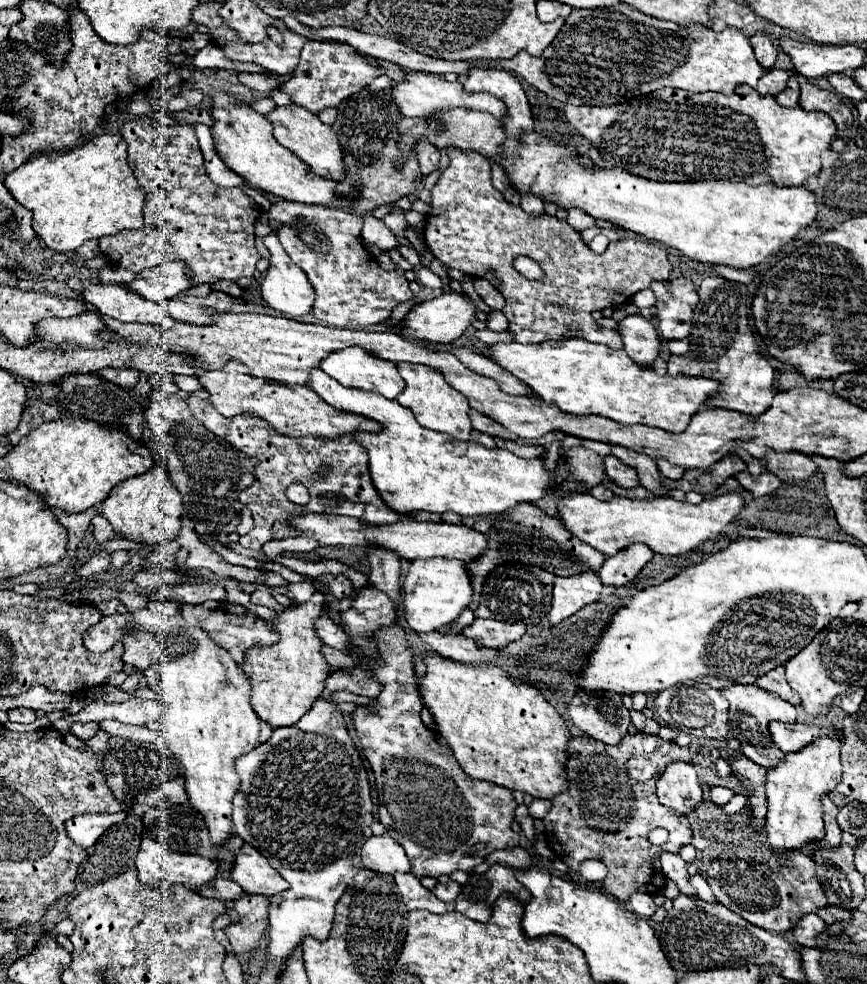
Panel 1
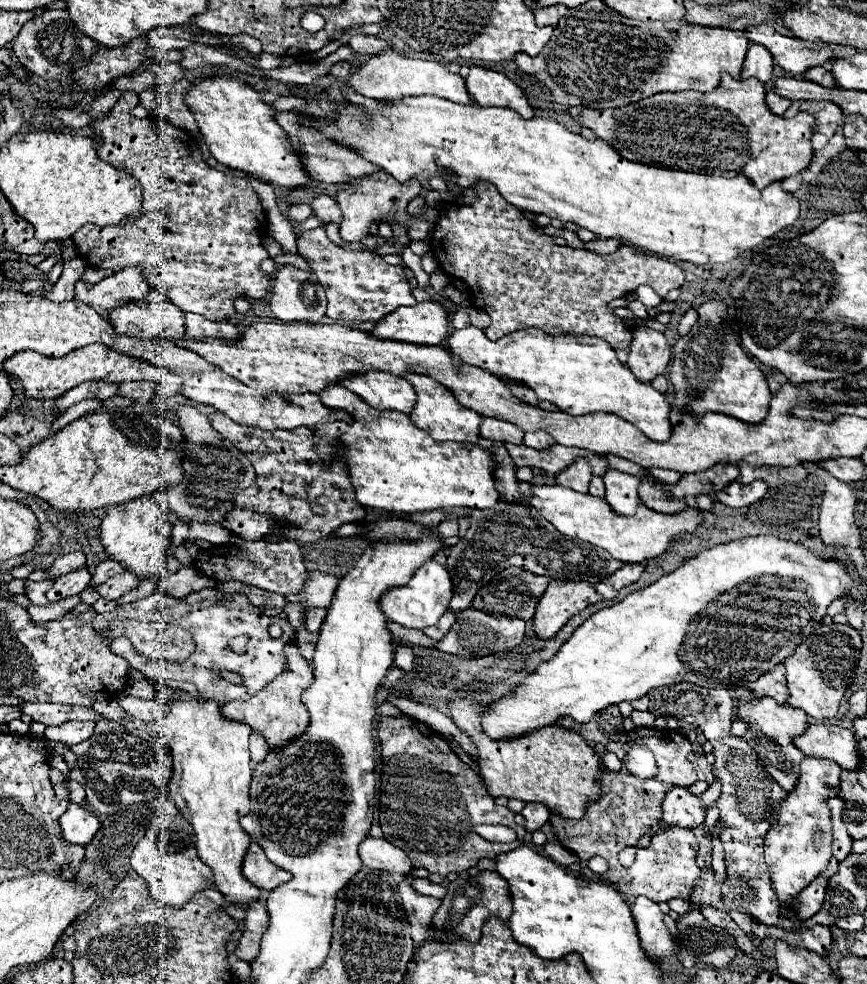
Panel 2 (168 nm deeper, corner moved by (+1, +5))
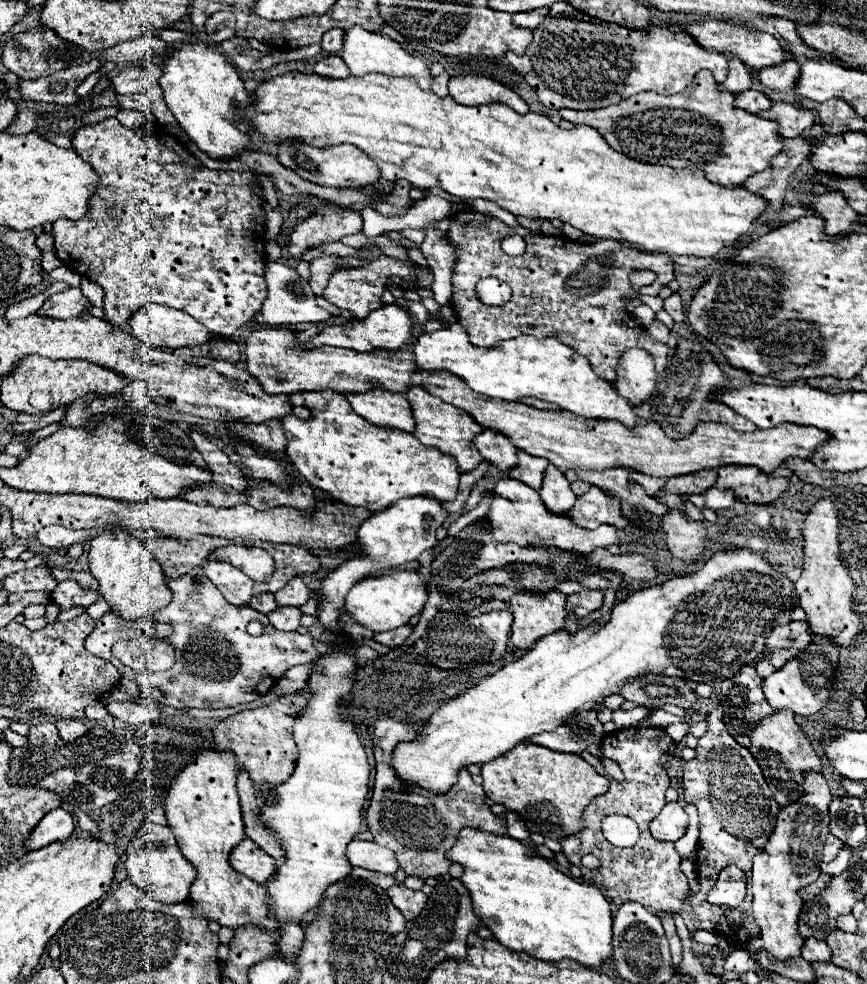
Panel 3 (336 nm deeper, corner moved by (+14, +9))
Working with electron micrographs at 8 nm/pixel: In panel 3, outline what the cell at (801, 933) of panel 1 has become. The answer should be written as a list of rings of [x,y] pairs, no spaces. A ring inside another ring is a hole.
[[[814,937],[804,939],[802,959],[806,959],[808,963],[814,963],[814,961],[828,961],[830,957],[832,957],[832,951],[826,945],[826,941],[820,941],[820,939],[814,939]]]

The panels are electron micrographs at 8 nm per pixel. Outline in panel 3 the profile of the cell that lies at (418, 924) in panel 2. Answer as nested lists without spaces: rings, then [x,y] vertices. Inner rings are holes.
[[[392,885],[386,889],[386,893],[390,895],[390,901],[402,911],[406,919],[414,919],[416,915],[420,915],[428,899],[422,891],[412,891],[404,885]]]

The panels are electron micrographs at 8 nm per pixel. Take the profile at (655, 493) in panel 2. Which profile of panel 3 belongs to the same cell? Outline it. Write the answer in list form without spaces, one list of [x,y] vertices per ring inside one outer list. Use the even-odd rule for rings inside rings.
[[[670,509],[664,515],[662,529],[666,533],[666,545],[674,557],[682,561],[696,561],[706,549],[706,529],[702,523],[684,517],[680,509]]]

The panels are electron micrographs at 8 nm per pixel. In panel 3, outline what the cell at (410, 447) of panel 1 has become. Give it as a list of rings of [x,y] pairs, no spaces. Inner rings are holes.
[[[332,389],[294,393],[290,399],[292,405],[304,405],[314,413],[308,421],[296,415],[282,419],[288,441],[286,455],[312,487],[330,493],[346,505],[368,507],[372,513],[384,511],[404,497],[432,495],[440,503],[458,497],[460,471],[454,457],[440,453],[436,447],[420,445],[412,433],[376,429],[376,425],[354,413],[342,393]]]

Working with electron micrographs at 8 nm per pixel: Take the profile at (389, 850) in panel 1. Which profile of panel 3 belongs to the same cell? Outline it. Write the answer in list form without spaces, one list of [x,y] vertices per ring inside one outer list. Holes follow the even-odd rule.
[[[352,839],[346,855],[354,867],[364,867],[364,869],[378,871],[384,875],[394,875],[398,871],[398,861],[394,853],[374,841]]]

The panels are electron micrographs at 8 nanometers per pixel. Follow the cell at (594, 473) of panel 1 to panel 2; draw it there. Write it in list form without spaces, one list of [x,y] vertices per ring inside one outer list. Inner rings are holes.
[[[575,461],[573,465],[569,465],[569,469],[563,469],[561,473],[555,475],[555,483],[579,493],[587,493],[591,477],[593,475],[589,473],[589,467],[585,465],[585,461]]]

